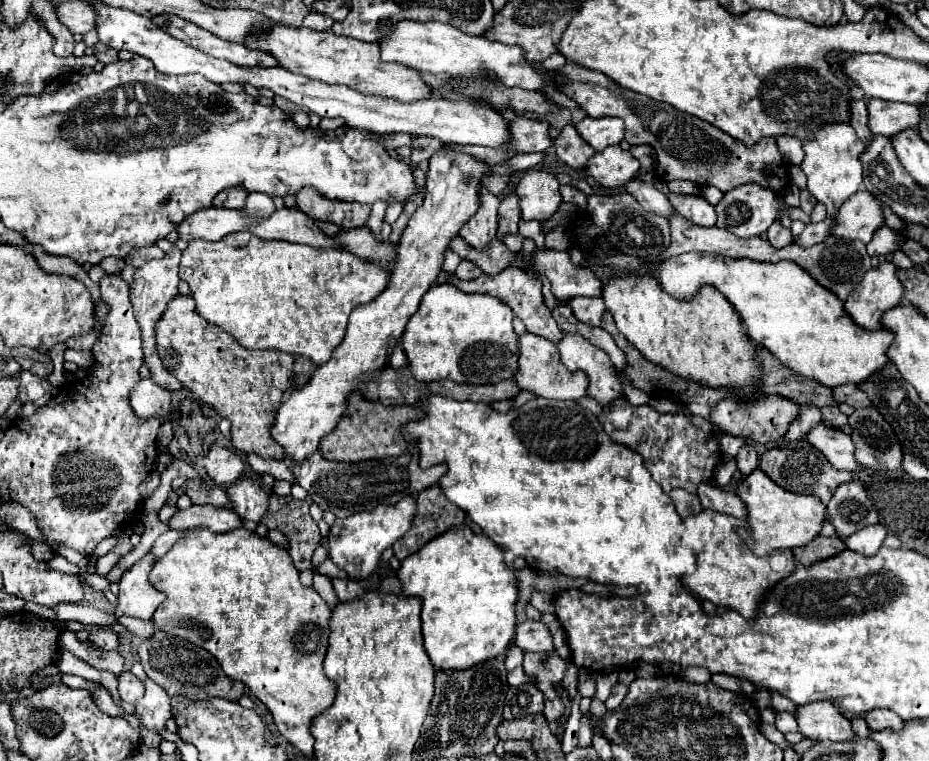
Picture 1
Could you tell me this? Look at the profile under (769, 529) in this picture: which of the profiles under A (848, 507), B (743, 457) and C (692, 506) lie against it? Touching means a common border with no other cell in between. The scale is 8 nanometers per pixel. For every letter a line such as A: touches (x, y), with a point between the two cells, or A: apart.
A: touches (824, 512)
B: touches (752, 471)
C: apart

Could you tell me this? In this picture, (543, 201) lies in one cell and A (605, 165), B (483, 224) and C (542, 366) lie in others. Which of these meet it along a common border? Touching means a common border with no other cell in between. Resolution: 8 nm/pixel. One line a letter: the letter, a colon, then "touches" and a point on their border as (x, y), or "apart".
A: apart
B: apart
C: apart

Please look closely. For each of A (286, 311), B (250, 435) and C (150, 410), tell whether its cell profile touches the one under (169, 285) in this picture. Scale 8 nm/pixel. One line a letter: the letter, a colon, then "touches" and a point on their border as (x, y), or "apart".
A: touches (178, 266)
B: touches (156, 349)
C: touches (160, 385)

